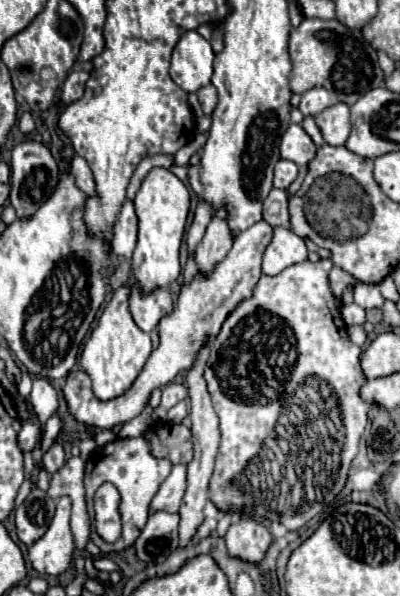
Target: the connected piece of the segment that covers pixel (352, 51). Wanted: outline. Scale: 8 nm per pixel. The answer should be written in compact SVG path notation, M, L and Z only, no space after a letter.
M304 19L290 31L290 89L292 93L304 93L312 87L334 89L338 99L346 105L354 105L366 91L384 85L384 73L378 65L376 51L364 39L362 31L344 27L340 21Z

